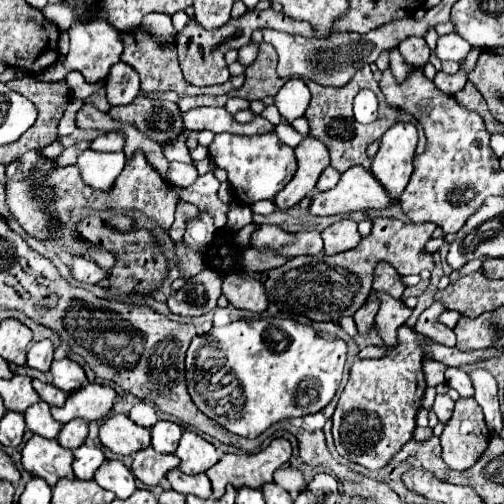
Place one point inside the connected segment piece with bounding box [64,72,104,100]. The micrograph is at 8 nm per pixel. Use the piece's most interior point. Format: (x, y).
(79, 88)

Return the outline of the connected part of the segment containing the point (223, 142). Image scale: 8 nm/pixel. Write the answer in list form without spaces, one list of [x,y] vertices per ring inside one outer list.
[[[222,132],[214,136],[210,144],[210,158],[218,168],[228,172],[228,182],[234,190],[234,198],[240,204],[254,204],[258,200],[272,200],[276,192],[280,192],[296,172],[296,158],[294,150],[286,146],[276,132],[256,134],[256,136],[238,136],[230,132]]]

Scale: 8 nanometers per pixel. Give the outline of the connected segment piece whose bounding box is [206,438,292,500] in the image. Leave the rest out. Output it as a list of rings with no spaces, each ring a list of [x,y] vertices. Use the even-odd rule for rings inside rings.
[[[284,438],[274,440],[266,450],[258,454],[224,454],[206,476],[212,482],[212,498],[224,496],[228,484],[234,488],[262,488],[272,482],[272,474],[290,460],[292,448]]]

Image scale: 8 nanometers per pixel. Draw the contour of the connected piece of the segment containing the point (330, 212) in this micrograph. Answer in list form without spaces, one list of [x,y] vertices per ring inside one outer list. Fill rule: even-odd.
[[[350,168],[340,176],[340,182],[326,192],[320,192],[308,212],[312,216],[334,216],[358,210],[388,208],[392,200],[386,200],[386,192],[374,176],[364,168]]]

